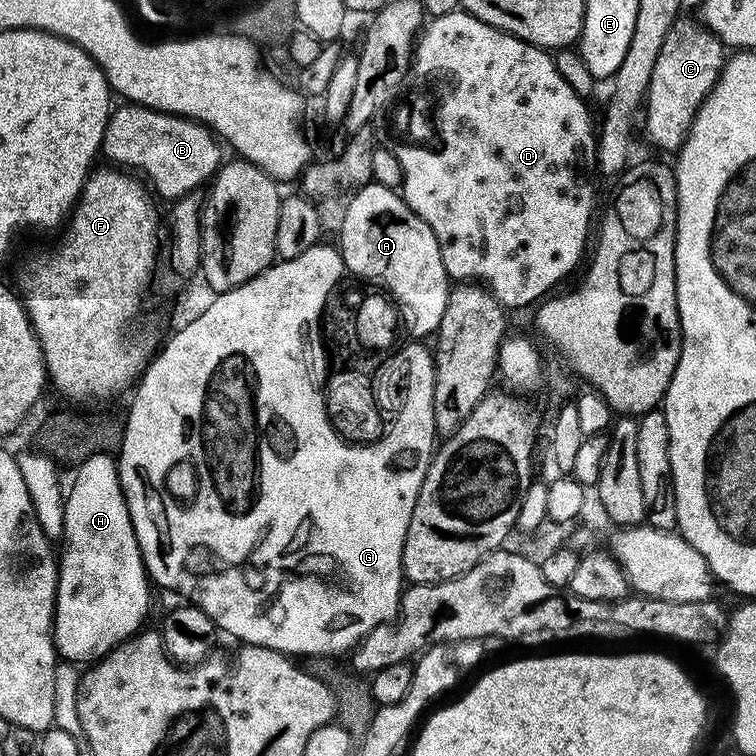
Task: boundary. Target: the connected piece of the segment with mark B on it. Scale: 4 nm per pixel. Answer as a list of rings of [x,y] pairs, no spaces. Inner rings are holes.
[[[124,102],[121,105],[108,117],[103,155],[114,155],[116,148],[129,148],[136,152],[136,164],[148,175],[147,183],[157,197],[165,196],[168,202],[175,202],[181,196],[197,191],[201,187],[199,184],[207,185],[216,175],[222,164],[221,145],[207,124],[183,116],[169,116],[166,112],[155,112],[153,108],[144,108],[141,104]]]

